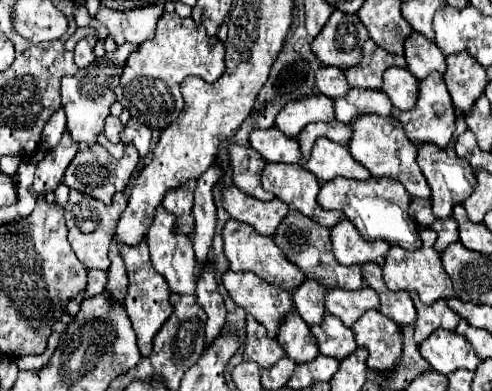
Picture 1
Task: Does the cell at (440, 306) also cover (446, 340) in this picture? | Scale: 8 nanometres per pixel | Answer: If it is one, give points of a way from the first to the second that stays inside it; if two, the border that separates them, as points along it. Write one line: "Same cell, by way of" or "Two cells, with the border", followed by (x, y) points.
Two cells, with the border (418, 344), (423, 343), (434, 331), (436, 331), (436, 329), (442, 328), (447, 329), (448, 331), (456, 330)

